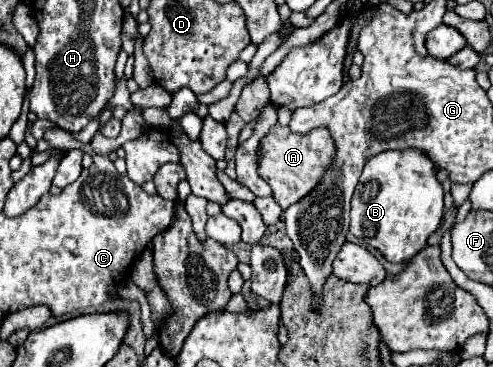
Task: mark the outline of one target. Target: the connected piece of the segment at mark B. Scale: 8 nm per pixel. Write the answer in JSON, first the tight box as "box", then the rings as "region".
{"box":[349,151,443,263],"region":[[[383,151],[371,157],[361,173],[351,201],[349,231],[363,243],[379,249],[391,263],[409,263],[437,229],[443,217],[443,187],[435,179],[435,167],[423,153]]]}

